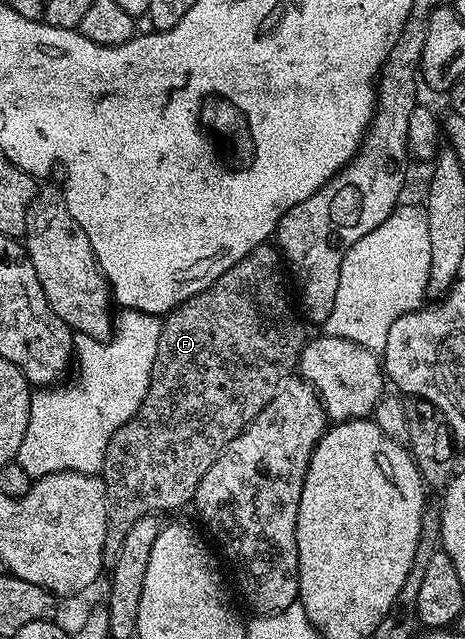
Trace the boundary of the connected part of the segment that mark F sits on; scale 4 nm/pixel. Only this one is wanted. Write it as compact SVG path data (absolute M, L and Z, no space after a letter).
M272 243L260 244L251 254L247 254L231 270L227 270L220 276L214 284L209 285L207 290L195 294L190 300L184 300L178 308L173 309L164 317L161 333L159 334L159 346L155 354L155 366L151 370L151 382L147 386L147 394L139 406L139 410L115 434L111 434L111 442L107 442L107 454L105 455L105 466L103 469L103 479L105 481L105 501L107 502L107 534L105 535L105 555L109 558L116 558L119 550L123 546L123 538L127 538L127 530L139 522L139 518L144 516L157 516L161 512L169 512L172 508L181 508L185 503L192 501L197 494L199 482L203 482L203 474L211 470L211 466L219 458L219 454L237 436L240 436L249 423L252 422L275 398L279 386L283 381L290 379L289 372L298 367L301 359L301 350L307 343L305 336L306 325L295 307L294 301L289 301L291 292L285 289L285 278L287 272L283 267L283 257L280 251Z

